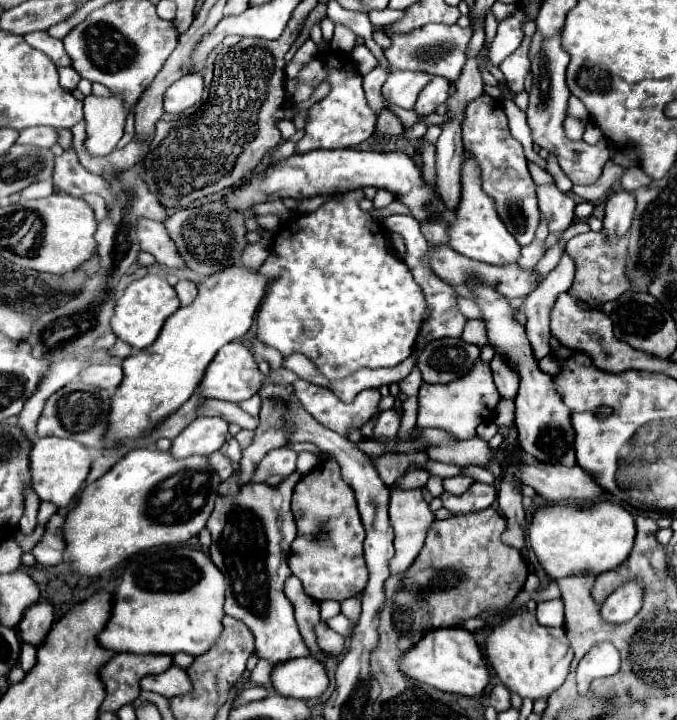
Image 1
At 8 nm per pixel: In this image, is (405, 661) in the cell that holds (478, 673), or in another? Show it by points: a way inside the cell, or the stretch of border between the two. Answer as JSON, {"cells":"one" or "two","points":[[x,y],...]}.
{"cells":"one","points":[[465,667]]}

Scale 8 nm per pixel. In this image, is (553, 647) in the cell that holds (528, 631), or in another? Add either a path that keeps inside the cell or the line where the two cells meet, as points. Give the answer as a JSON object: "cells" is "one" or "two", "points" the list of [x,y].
{"cells":"one","points":[[543,641]]}

